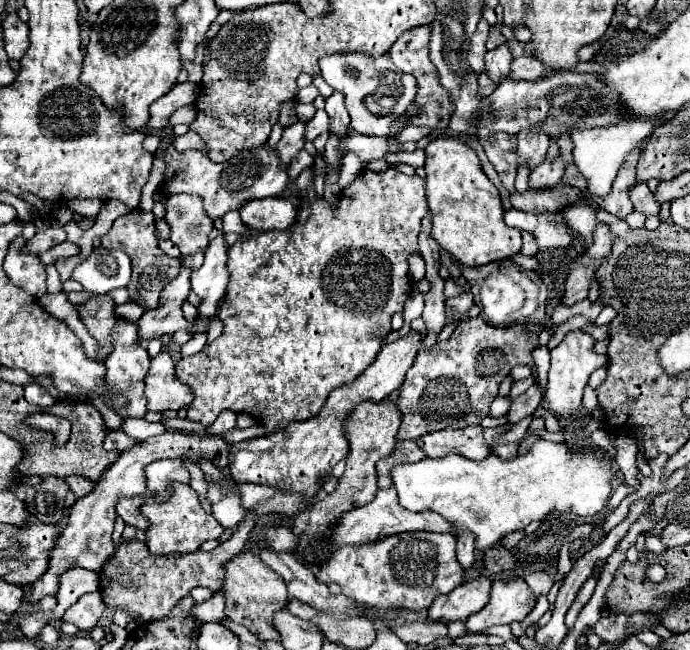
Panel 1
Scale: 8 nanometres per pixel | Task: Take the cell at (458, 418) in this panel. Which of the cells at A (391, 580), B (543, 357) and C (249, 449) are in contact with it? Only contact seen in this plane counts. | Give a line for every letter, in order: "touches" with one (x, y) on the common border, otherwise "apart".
A: apart
B: touches (532, 356)
C: touches (409, 367)

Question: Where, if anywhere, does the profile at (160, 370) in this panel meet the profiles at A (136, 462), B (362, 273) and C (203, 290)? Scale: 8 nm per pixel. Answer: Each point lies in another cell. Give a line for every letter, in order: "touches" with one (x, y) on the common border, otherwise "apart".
A: apart
B: touches (185, 382)
C: apart

